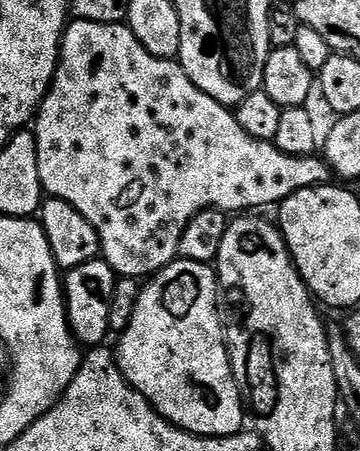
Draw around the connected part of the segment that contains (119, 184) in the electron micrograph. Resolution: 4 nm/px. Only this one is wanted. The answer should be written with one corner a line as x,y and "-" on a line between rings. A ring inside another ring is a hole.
70,20
65,27
65,34
61,40
61,57
57,61
57,70
53,76
53,83
49,86
49,93
41,100
41,107
35,114
35,132
37,134
37,150
39,151
39,179
41,180
41,188
49,197
58,197
63,199
63,203
71,203
71,207
75,207
75,211
79,211
79,215
83,215
83,219
87,219
87,223
91,223
91,227
95,227
95,231
99,235
99,243
101,244
100,256
105,260
111,268
117,272
118,277
135,277
138,279
148,279
161,269
166,269
172,261
178,260
177,248
179,247
179,239
183,239
183,231
187,227
187,223
191,223
191,219
195,219
195,215
199,215
199,211
204,209
220,209
226,215
241,215
246,211
261,211
264,205
280,206
295,191
303,191
312,185
327,185
334,180
335,174
330,169
327,162
320,156
311,157
292,157
283,151
279,151
272,141
256,141
251,135
247,135
247,131
243,131
243,127
239,127
236,112
230,106
220,105
215,99
211,99
211,95
207,95
199,87
195,87
195,83
184,73
180,64
176,60
166,59
164,57
156,57
151,55
139,43
139,39
135,39
135,35
129,29
128,24
118,23
108,25
107,23
95,23
94,21

